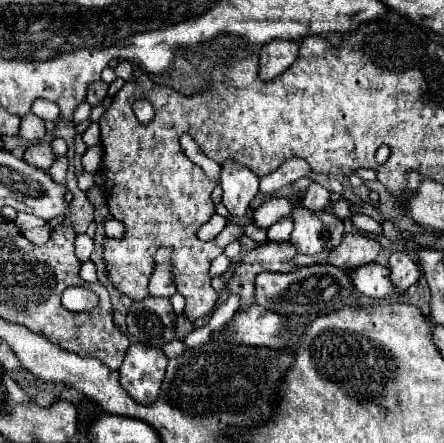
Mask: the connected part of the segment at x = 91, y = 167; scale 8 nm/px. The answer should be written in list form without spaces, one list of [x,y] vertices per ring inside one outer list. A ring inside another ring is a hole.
[[[96,145],[96,147],[90,147],[84,157],[82,157],[82,165],[88,173],[96,173],[100,169],[100,155],[102,155],[102,147]]]

